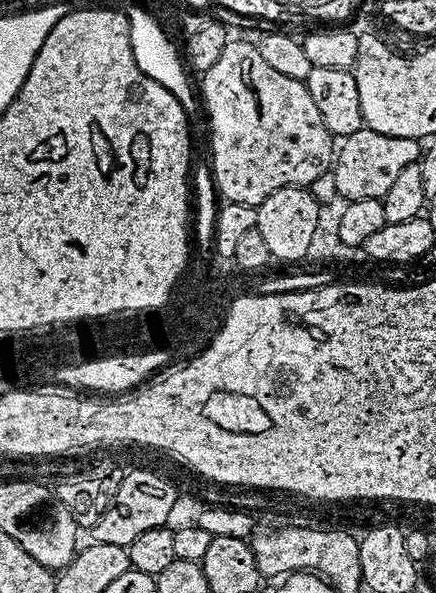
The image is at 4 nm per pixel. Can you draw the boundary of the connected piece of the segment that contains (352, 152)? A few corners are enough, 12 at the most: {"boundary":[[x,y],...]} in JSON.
{"boundary":[[365,127],[341,138],[339,198],[381,198],[415,164],[415,138]]}

